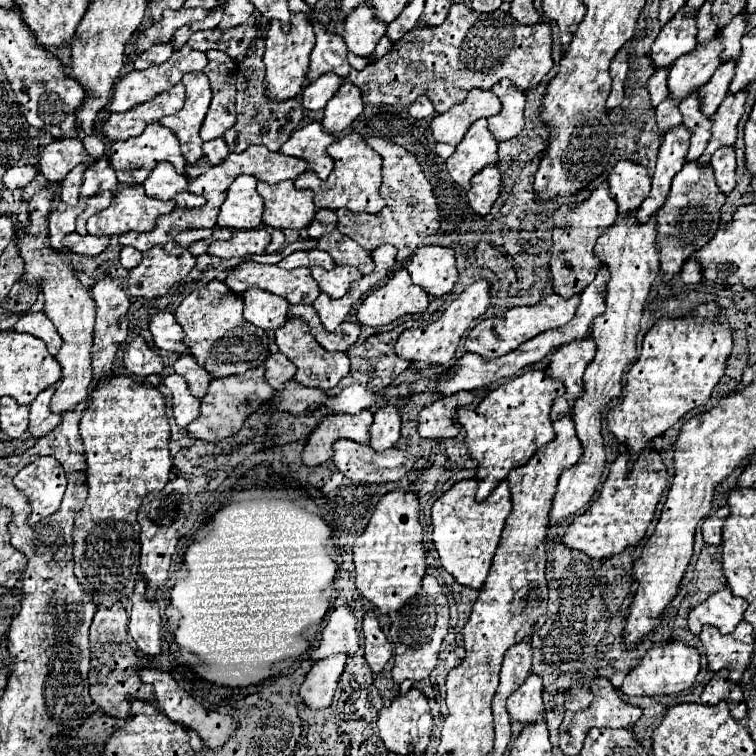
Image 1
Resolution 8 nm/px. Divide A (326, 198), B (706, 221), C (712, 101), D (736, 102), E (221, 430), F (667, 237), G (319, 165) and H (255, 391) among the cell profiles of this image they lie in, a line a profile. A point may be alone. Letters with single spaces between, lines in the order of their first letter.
A
B F
C
D
E H
G

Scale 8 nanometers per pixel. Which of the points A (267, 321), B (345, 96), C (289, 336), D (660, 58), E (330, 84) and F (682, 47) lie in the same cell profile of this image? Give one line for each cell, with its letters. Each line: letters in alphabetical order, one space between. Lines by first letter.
A
B
C
D F
E

